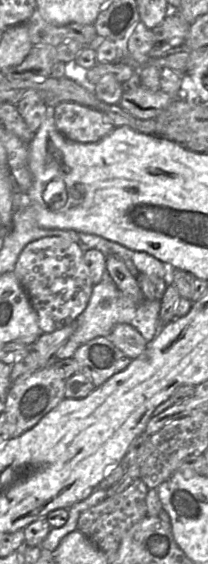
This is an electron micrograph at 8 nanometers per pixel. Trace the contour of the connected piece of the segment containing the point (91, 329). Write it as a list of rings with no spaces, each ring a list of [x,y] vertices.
[[[104,273],[101,281],[92,287],[92,293],[85,310],[76,319],[76,328],[68,341],[55,353],[54,360],[73,357],[75,351],[83,344],[96,337],[109,337],[113,328],[120,323],[127,323],[135,327],[147,343],[151,342],[164,327],[159,327],[160,300],[144,300],[134,302],[123,294],[109,275]]]

